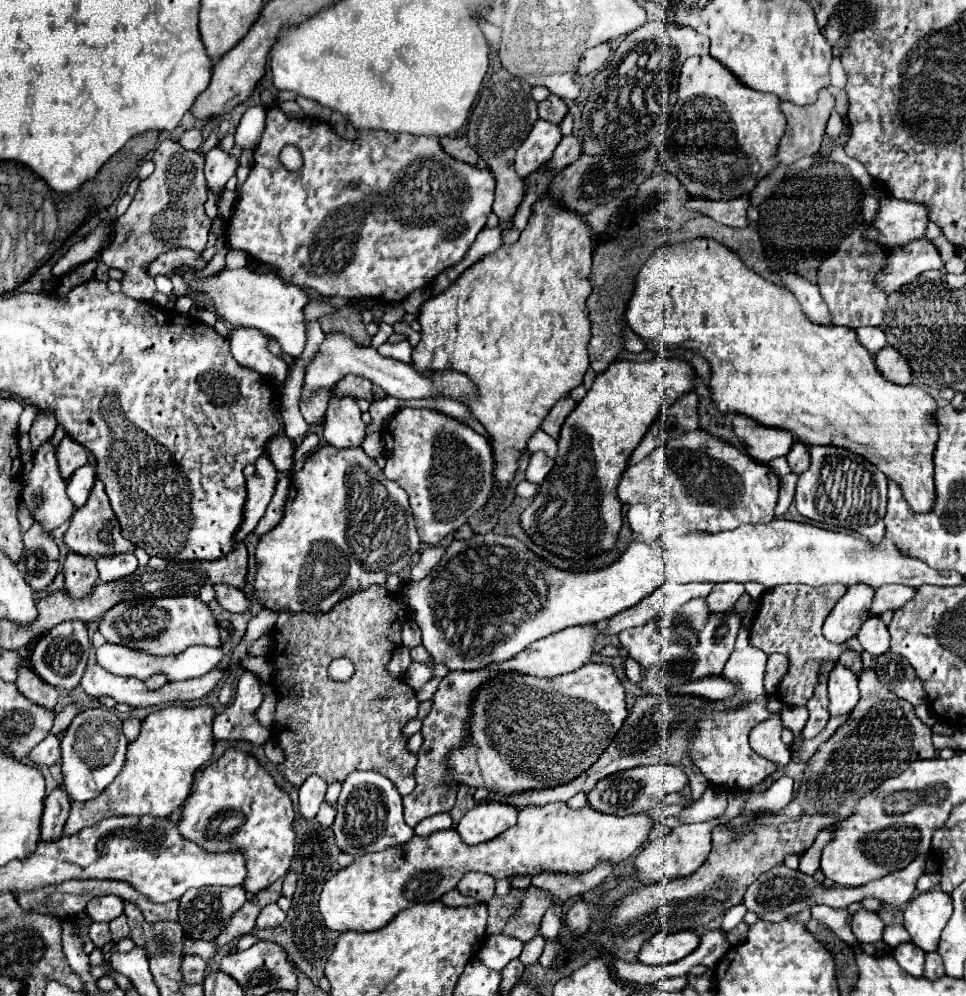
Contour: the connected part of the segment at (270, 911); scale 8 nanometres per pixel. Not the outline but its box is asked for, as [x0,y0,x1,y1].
[256,903,286,929]

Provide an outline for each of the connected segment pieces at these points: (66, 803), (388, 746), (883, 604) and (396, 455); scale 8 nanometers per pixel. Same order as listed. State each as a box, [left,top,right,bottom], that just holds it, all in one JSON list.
[[42,785,70,841],[270,575,418,795],[870,585,916,615],[382,409,496,545]]

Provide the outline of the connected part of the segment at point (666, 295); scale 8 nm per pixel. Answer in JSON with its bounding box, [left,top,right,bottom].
[626,239,938,513]

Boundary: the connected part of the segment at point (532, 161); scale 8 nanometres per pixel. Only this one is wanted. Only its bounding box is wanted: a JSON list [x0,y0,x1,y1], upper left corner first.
[514,119,562,179]

